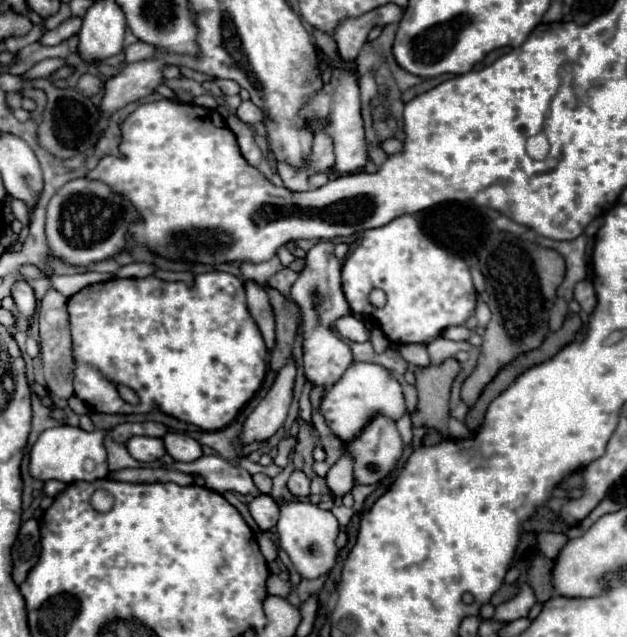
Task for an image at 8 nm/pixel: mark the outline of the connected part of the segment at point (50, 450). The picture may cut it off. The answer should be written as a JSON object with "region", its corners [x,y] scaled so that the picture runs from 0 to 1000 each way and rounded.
{"region":[[[94,667],[85,673],[75,673],[62,683],[59,695],[49,705],[46,714],[46,739],[56,752],[78,755],[91,752],[100,758],[113,755],[152,755],[161,749],[171,749],[171,711],[164,702],[167,677],[132,677],[129,670],[113,667]]]}

